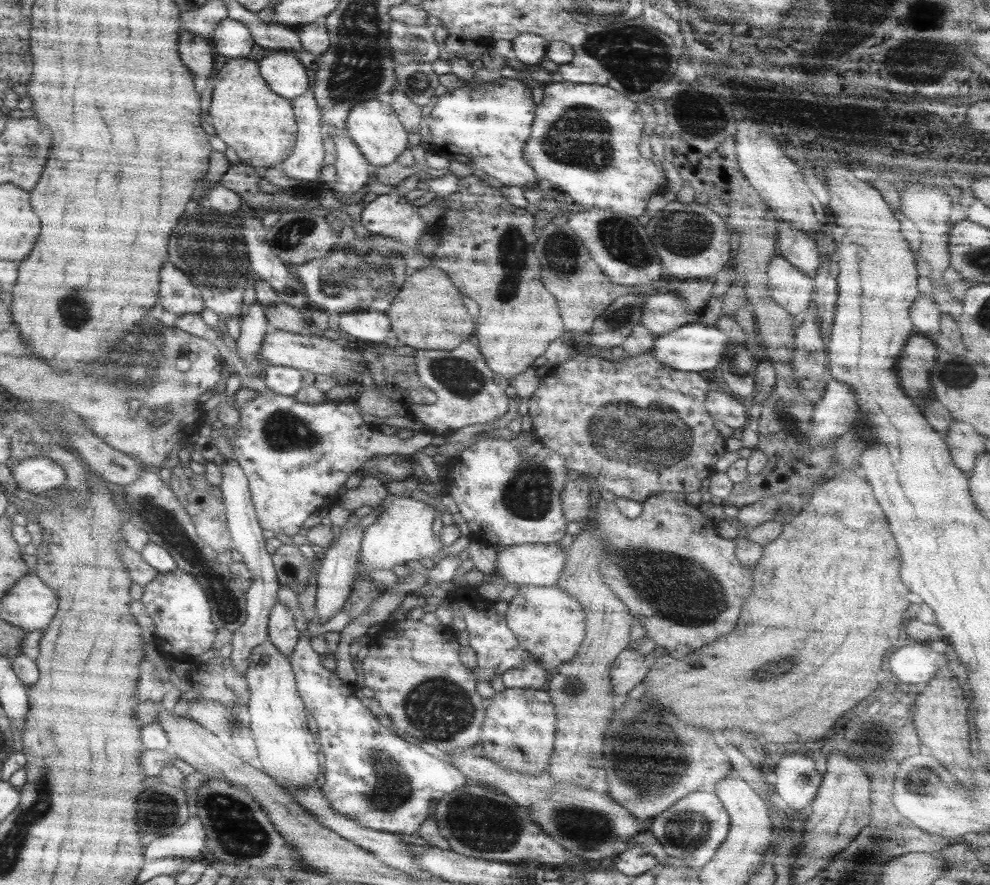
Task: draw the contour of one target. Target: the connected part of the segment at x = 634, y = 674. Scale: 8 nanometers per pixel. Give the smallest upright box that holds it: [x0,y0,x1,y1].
[610,648,649,696]

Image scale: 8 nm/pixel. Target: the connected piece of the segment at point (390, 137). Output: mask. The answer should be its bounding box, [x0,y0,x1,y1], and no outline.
[345,98,409,167]

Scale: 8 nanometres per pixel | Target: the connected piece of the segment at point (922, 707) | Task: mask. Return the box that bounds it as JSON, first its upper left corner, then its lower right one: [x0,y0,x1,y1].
[914,658,972,786]

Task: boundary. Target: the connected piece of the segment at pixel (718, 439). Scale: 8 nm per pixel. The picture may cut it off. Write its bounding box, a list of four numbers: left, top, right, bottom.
[528,352,726,502]

